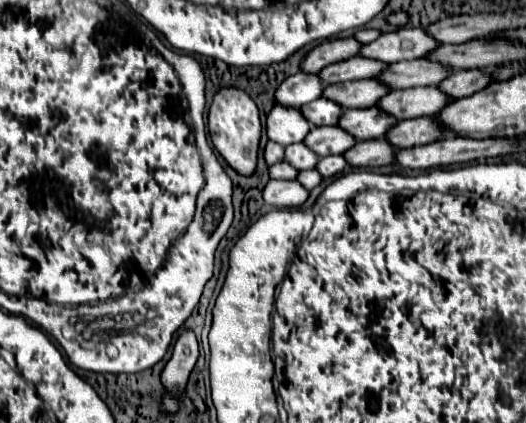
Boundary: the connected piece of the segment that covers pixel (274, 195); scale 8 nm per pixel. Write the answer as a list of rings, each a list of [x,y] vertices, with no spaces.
[[[269,181],[263,189],[263,201],[275,207],[299,207],[309,197],[309,191],[295,181]]]

